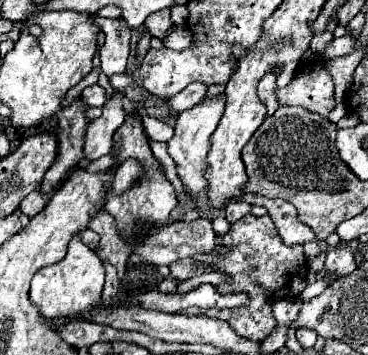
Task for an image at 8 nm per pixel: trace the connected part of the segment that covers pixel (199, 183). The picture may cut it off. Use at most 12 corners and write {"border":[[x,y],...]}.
{"border":[[226,94],[178,114],[168,154],[190,200],[206,188],[210,134]]}

